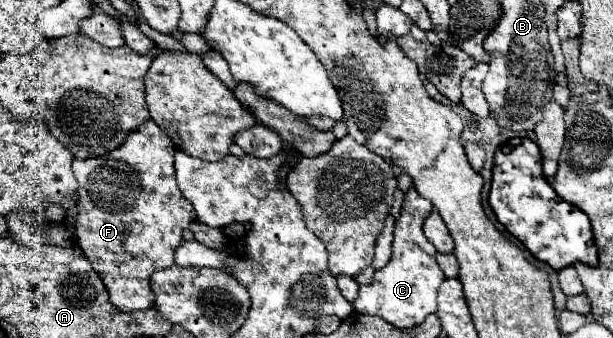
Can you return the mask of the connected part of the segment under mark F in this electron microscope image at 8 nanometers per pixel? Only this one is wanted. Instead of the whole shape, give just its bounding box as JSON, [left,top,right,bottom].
[73,119,197,311]

